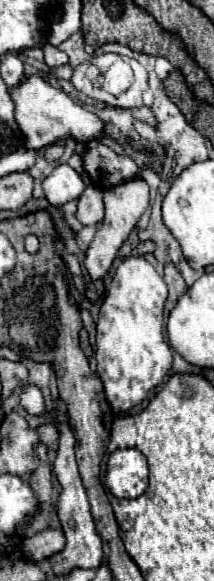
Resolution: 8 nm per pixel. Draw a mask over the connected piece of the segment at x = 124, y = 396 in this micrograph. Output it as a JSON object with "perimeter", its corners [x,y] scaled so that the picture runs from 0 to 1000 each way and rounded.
{"perimeter":[[[598,442],[542,463],[542,473],[505,494],[495,518],[467,528],[467,546],[449,556],[449,618],[458,649],[486,659],[495,687],[514,690],[533,711],[589,711],[626,697],[654,697],[785,645],[804,632],[804,601],[766,580],[766,518],[785,511],[785,494],[729,463],[673,442]]]}

